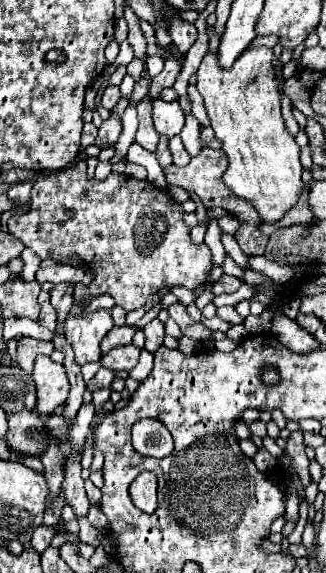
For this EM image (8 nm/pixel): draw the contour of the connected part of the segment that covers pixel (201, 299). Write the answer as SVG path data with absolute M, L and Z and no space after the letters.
M209 272L209 274L207 274L207 280L205 282L205 290L204 290L204 292L200 296L198 296L196 301L195 301L196 306L200 310L202 310L214 298L214 295L211 292L212 283L210 283L209 280L211 280L211 272Z

